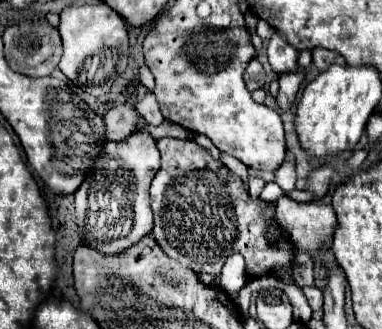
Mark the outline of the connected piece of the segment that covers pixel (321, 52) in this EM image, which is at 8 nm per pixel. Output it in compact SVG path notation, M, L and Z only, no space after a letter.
M314 48L314 50L312 50L312 58L314 58L314 64L316 64L318 70L328 68L330 64L346 64L344 58L342 58L338 52L326 50L326 48Z

